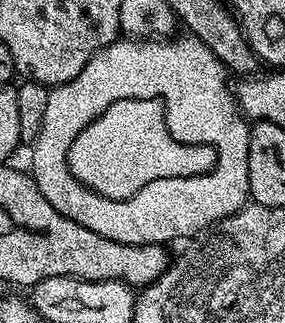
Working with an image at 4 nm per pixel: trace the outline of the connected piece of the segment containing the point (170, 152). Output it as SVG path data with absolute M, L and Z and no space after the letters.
M135 98L134 100L118 100L102 112L70 144L68 153L68 171L88 190L100 194L103 198L123 200L132 198L146 184L154 180L167 178L197 178L208 174L216 166L216 149L207 144L197 144L188 140L188 143L179 142L175 138L173 127L164 115L164 103L159 98Z

